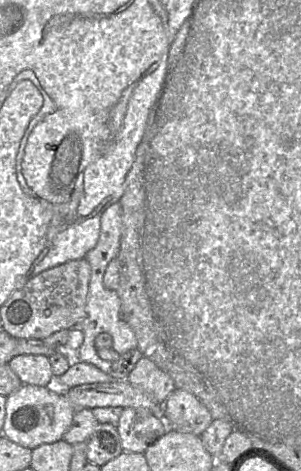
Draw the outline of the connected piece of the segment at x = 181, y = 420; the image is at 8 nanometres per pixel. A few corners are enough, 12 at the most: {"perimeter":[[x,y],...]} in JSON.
{"perimeter":[[178,388],[164,402],[168,428],[197,436],[213,421],[194,394]]}

